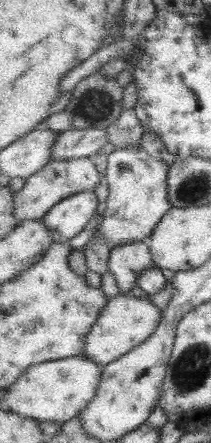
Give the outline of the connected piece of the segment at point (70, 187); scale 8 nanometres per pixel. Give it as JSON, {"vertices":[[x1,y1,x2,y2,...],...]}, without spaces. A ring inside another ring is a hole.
{"vertices":[[82,157,51,162,43,171,27,180,21,191,16,193,16,216,20,222,43,219,65,198,71,198,84,191,96,192,96,187,103,182,104,177,102,171,96,167,94,158]]}

